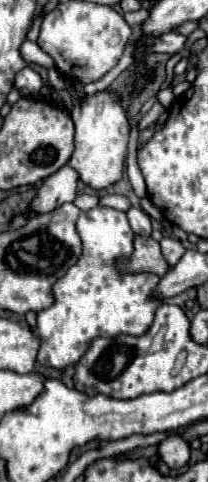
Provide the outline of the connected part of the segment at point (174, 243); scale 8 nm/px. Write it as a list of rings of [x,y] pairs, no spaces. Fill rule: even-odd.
[[[163,237],[163,239],[161,239],[161,251],[163,251],[163,255],[167,257],[167,261],[169,261],[171,265],[175,265],[175,263],[183,257],[185,247],[181,245],[181,241],[179,241],[179,239]]]

